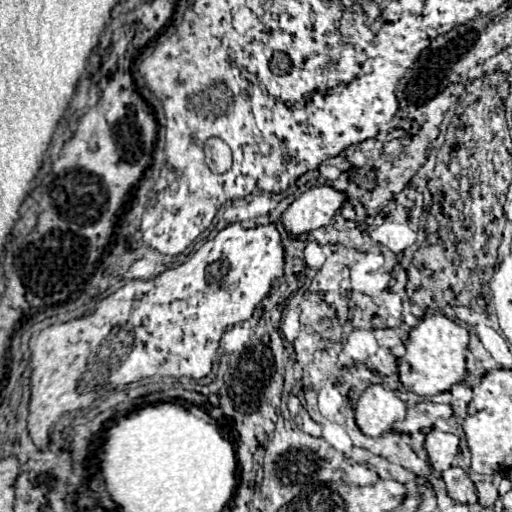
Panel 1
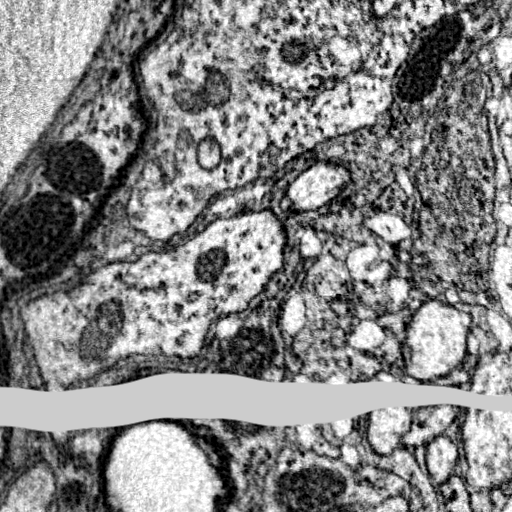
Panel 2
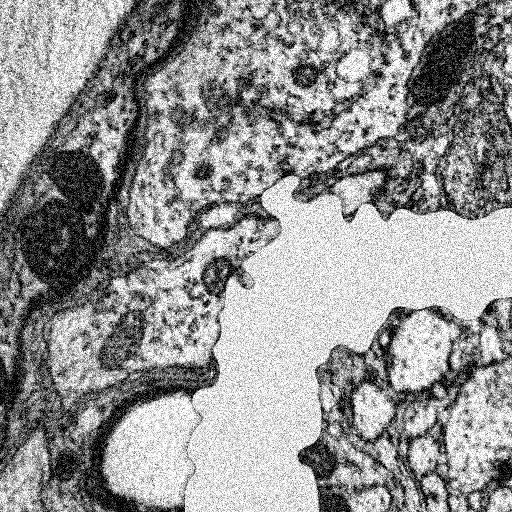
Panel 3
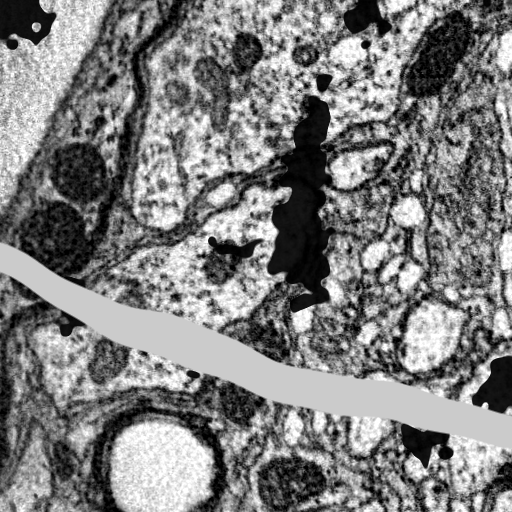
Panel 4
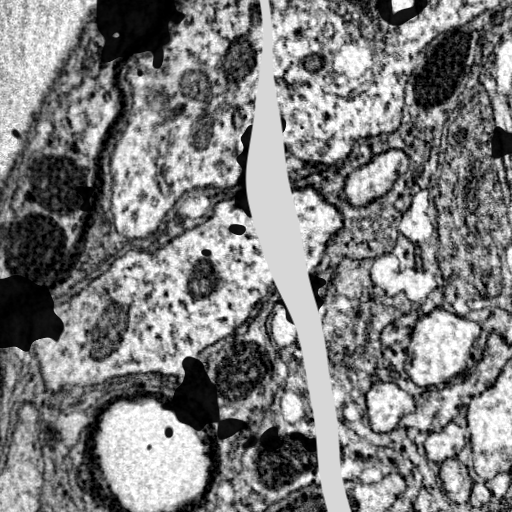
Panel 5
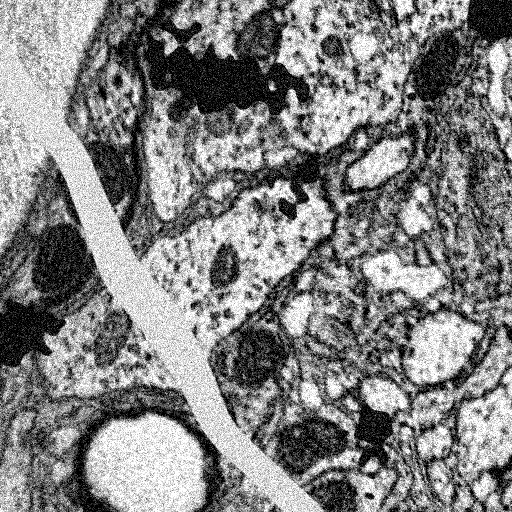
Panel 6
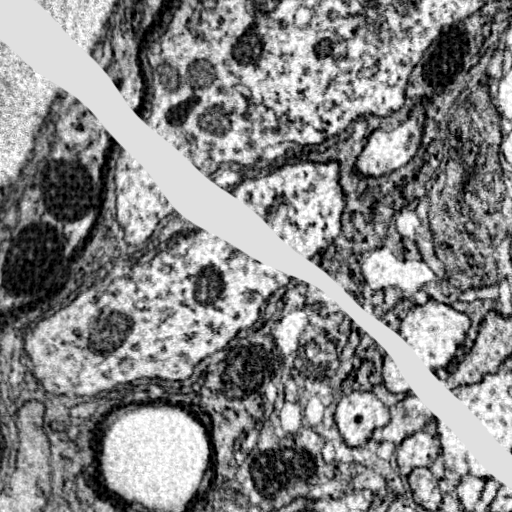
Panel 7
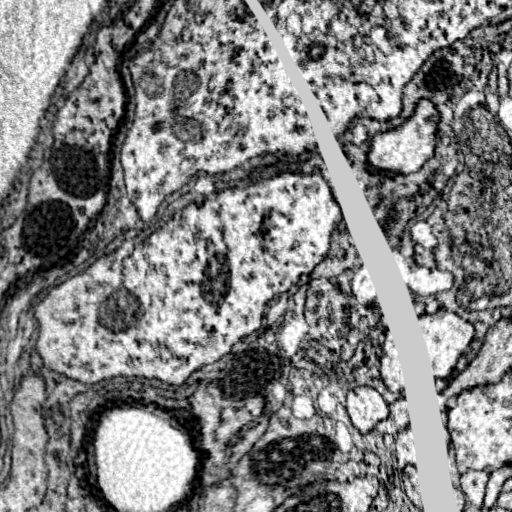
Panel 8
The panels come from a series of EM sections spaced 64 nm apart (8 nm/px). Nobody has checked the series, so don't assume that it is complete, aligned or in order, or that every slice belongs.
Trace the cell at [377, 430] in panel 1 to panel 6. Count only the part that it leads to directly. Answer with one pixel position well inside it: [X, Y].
[382, 396]

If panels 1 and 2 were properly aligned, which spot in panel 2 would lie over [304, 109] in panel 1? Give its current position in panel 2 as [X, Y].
[309, 95]

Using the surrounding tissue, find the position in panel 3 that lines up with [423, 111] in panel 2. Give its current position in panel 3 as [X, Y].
[442, 111]

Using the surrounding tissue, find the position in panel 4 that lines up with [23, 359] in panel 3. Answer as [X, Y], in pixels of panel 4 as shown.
[10, 369]

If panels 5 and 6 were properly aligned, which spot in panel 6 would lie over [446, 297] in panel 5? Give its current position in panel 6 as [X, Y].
[452, 298]

